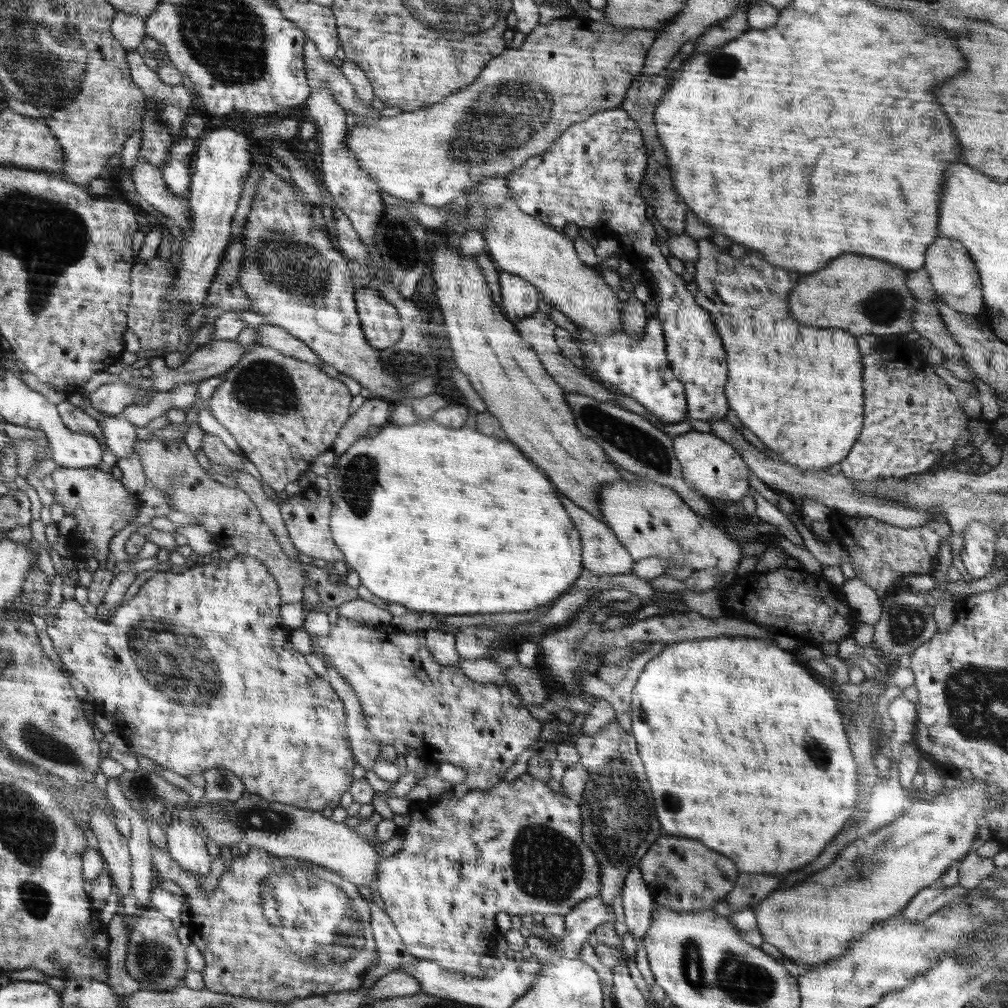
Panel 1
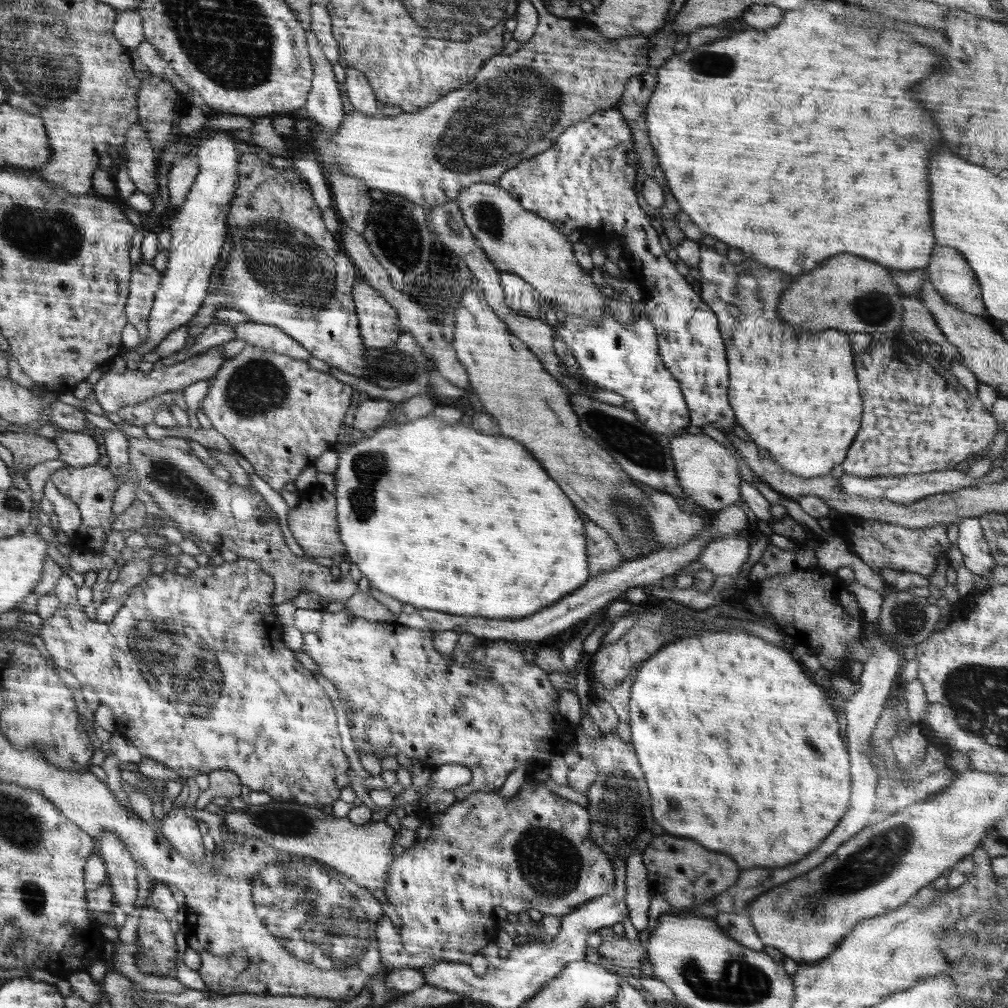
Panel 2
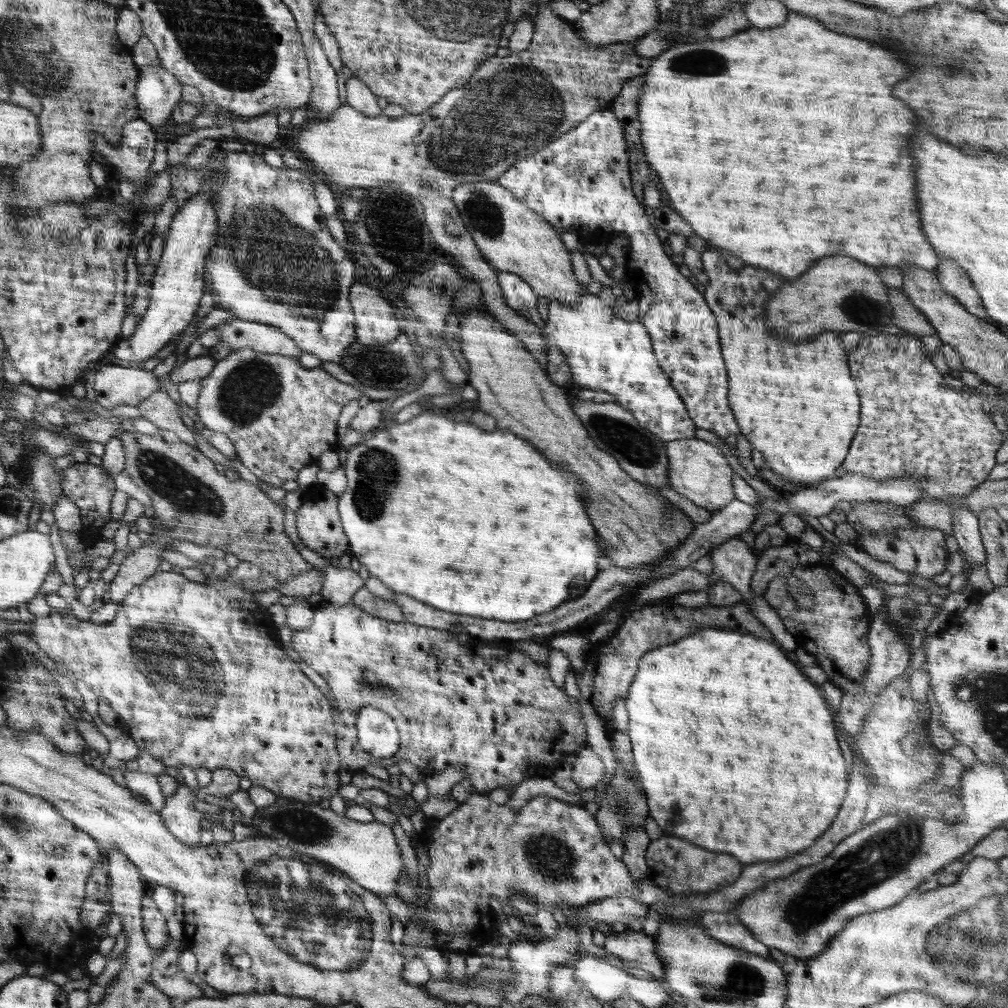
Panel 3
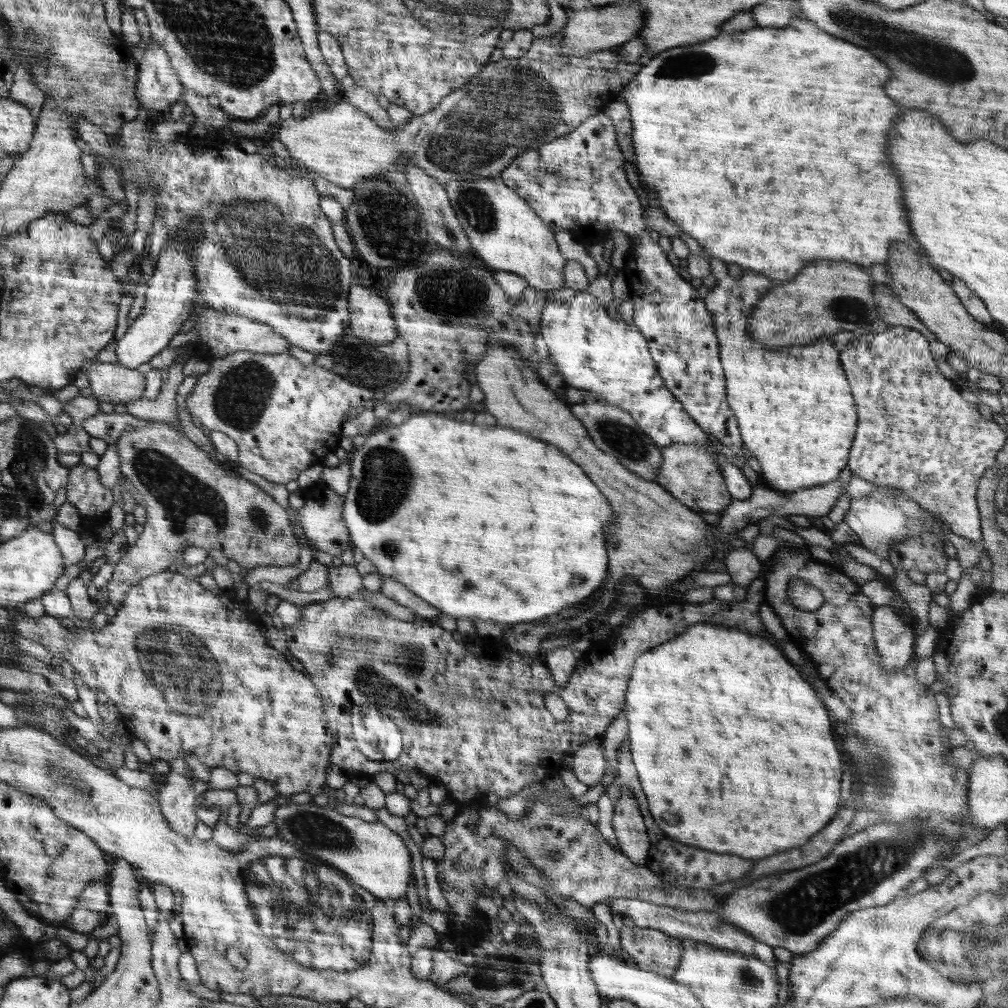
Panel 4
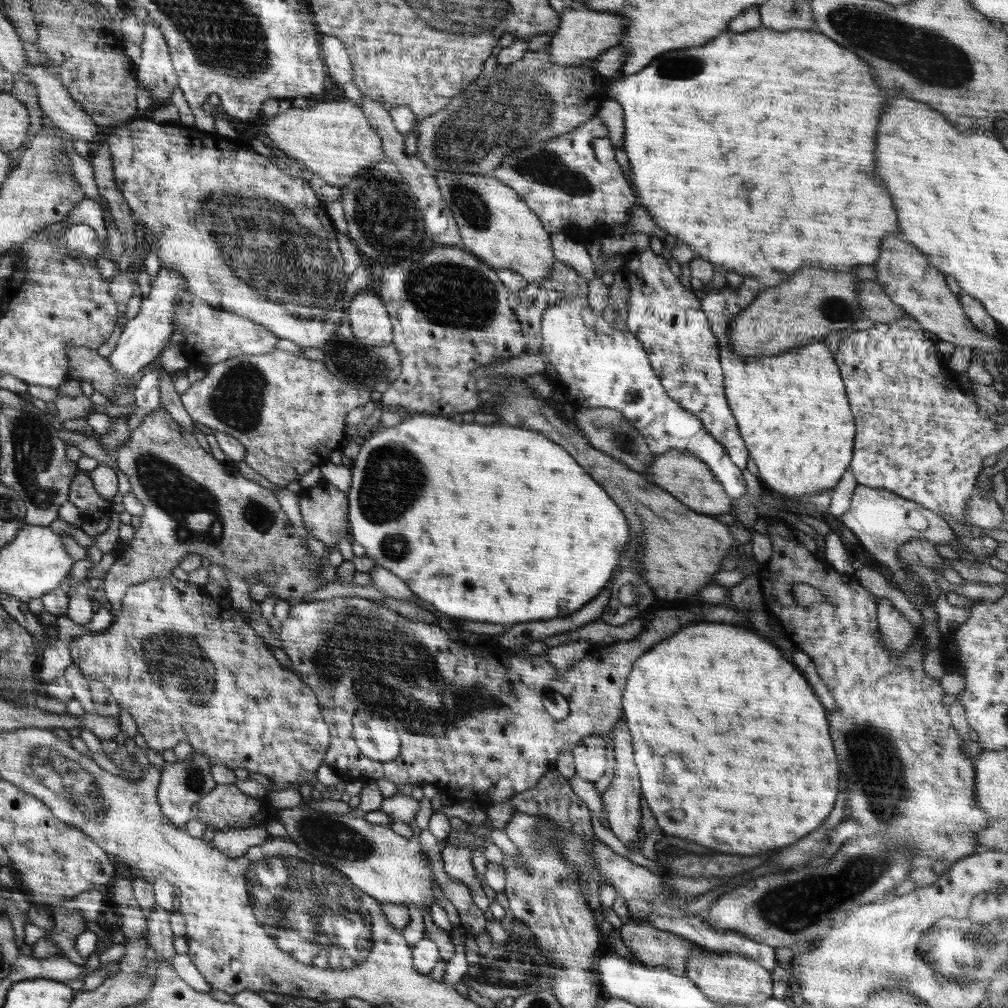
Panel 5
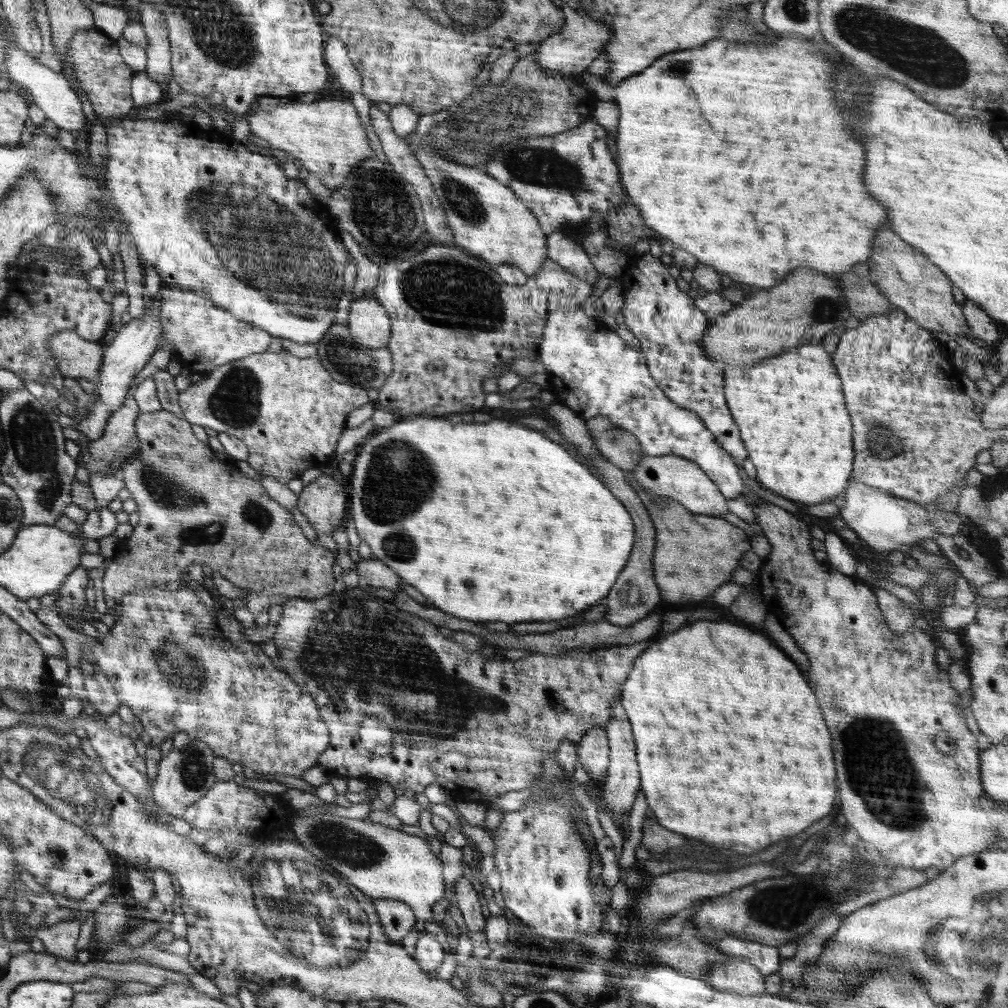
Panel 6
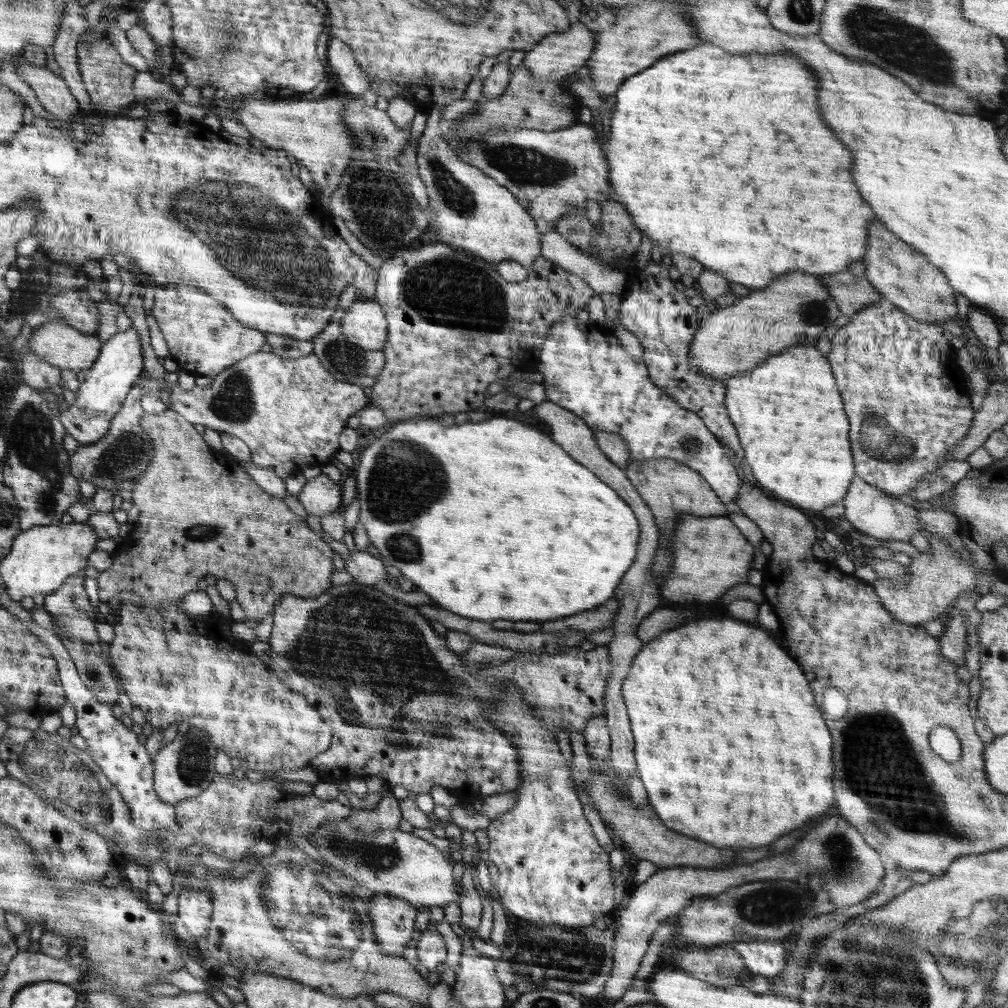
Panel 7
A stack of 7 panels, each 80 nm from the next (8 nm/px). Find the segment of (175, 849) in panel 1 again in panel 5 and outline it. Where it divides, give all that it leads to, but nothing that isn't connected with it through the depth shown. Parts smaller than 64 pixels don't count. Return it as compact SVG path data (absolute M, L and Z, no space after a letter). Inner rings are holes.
M194 749L192 758L178 760L176 763L165 762L161 770L161 784L157 791L158 802L164 815L179 829L187 826L193 819L192 806L208 795L216 787L217 781L213 779L212 764L205 754L200 754Z

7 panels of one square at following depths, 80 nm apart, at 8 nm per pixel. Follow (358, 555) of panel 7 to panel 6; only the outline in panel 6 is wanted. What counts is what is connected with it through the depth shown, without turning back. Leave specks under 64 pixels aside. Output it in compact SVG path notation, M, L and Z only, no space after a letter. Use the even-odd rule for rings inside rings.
M371 557L371 559L361 558L360 563L354 566L354 571L360 576L362 585L366 588L385 588L394 593L408 590L406 586L402 586L401 579L375 557Z

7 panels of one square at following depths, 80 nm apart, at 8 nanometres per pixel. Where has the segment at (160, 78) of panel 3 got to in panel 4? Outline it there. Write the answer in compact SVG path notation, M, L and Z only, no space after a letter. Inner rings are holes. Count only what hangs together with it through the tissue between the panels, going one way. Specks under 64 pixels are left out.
M151 38L150 47L139 62L137 92L147 116L164 116L180 100L184 87L169 63L166 51Z

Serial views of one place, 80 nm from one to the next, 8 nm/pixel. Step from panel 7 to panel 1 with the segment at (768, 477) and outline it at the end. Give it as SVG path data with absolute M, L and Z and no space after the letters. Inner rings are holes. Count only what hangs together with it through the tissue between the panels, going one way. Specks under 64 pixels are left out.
M706 239L697 240L698 258L695 261L696 273L694 280L697 286L694 300L700 308L707 310L715 319L717 333L720 335L725 353L728 367L728 380L725 384L725 393L728 399L729 408L734 410L741 424L749 428L759 440L762 440L768 448L772 448L774 452L780 454L780 458L786 460L785 463L790 464L792 468L798 470L808 470L808 472L818 472L818 470L826 470L828 467L838 464L848 456L851 452L858 434L863 429L862 420L865 419L864 396L862 396L862 380L863 380L863 364L862 355L858 351L857 337L851 332L841 328L810 328L806 324L798 324L788 310L788 296L794 290L794 286L798 284L798 274L778 268L774 264L766 264L766 260L762 260L760 256L744 256L744 258L734 259L728 256L726 252L722 252L716 244L708 242Z

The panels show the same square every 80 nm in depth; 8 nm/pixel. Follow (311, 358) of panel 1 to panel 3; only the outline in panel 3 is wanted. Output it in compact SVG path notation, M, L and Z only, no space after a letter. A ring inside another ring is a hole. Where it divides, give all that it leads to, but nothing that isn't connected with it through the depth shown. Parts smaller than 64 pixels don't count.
M235 317L212 329L219 332L222 344L228 344L234 350L253 348L258 352L297 358L302 351L298 344L279 328L253 320Z

